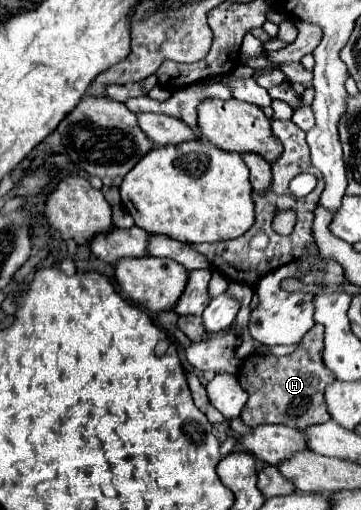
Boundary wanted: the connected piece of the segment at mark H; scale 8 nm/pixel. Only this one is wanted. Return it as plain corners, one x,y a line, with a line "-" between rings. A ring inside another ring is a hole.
319,323
303,337
297,351
291,355
249,355
243,361
237,379
249,393
249,401
241,413
241,419
249,427
257,427
259,423
279,423
305,429
331,419
323,393
325,387
335,381
335,377
323,363
323,327

